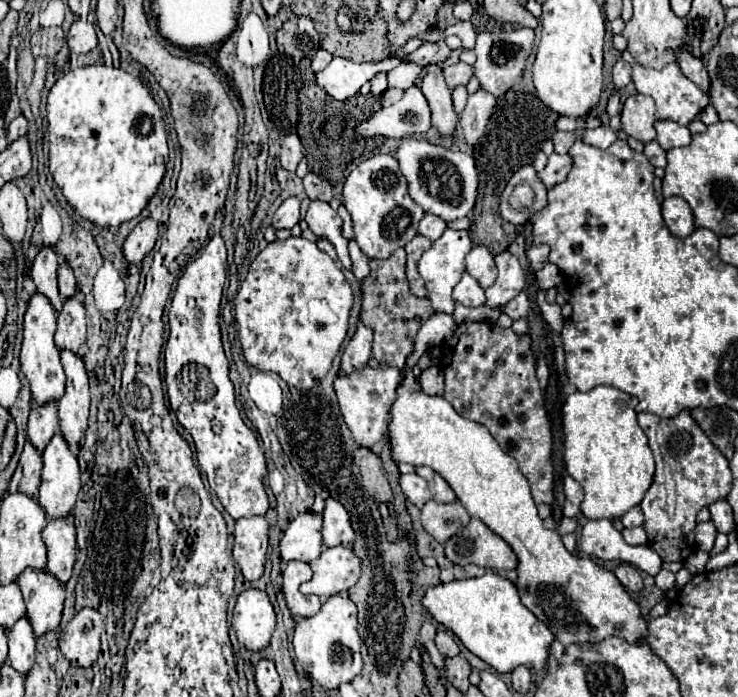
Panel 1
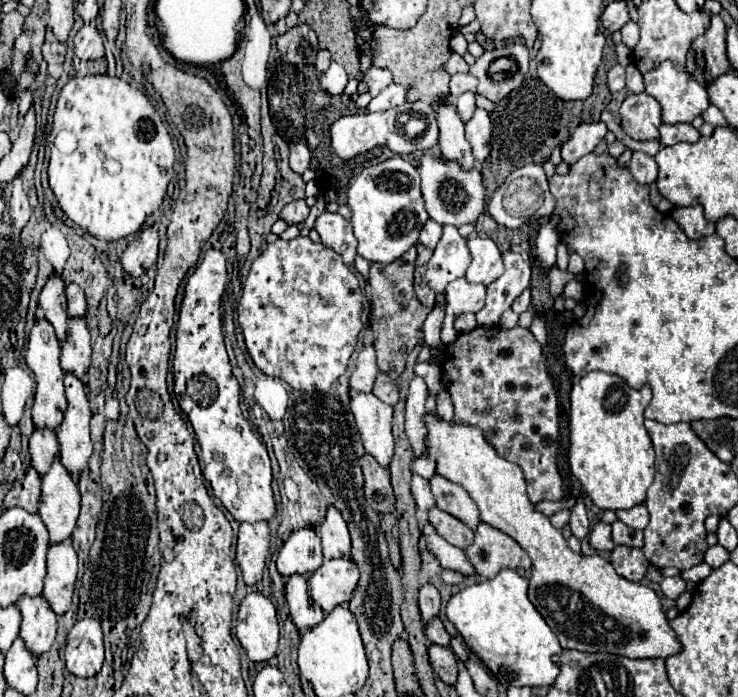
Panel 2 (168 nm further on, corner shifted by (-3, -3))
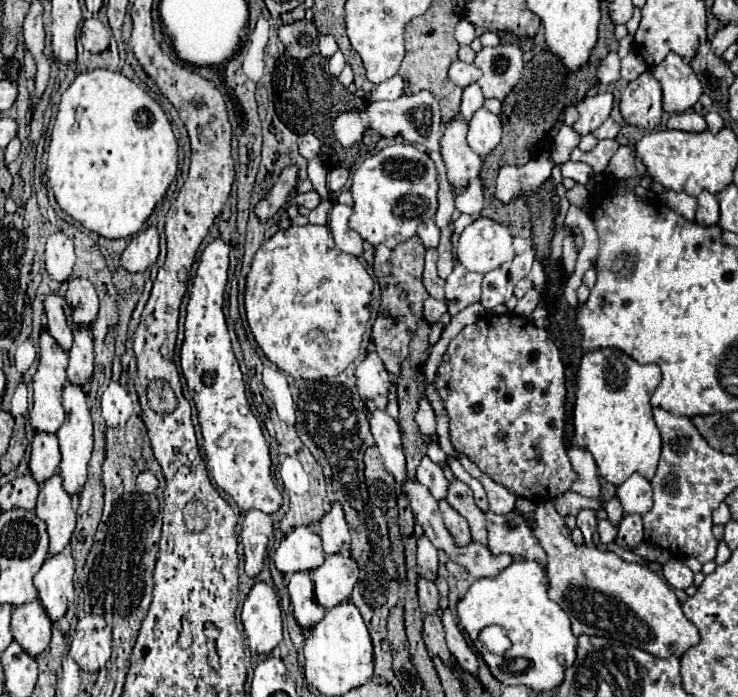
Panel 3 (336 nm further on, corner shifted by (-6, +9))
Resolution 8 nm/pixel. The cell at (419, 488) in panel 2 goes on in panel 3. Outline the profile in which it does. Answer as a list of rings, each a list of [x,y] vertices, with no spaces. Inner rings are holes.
[[[423,456],[419,468],[417,468],[417,480],[429,488],[431,496],[441,500],[447,494],[447,484],[449,480],[443,476],[443,470],[439,464],[435,464],[429,456]]]

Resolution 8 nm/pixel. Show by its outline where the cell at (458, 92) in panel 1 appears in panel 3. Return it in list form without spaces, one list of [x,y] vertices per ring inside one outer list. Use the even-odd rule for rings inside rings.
[[[475,82],[469,84],[467,88],[463,88],[463,98],[461,98],[461,110],[459,110],[459,114],[465,120],[469,120],[475,114],[475,110],[479,110],[483,106],[483,100],[485,98],[483,98],[481,88]]]

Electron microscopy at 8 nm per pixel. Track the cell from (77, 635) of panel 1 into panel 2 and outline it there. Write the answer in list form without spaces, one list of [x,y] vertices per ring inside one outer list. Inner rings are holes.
[[[84,618],[74,624],[68,632],[68,642],[64,650],[66,668],[80,678],[96,676],[104,662],[102,628],[94,618]]]

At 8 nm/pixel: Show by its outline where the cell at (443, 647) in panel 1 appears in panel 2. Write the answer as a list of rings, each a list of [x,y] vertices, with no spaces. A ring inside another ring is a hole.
[[[432,618],[426,624],[426,638],[428,638],[428,642],[440,644],[440,646],[448,646],[450,644],[450,634],[446,632],[444,624],[440,622],[440,618]]]

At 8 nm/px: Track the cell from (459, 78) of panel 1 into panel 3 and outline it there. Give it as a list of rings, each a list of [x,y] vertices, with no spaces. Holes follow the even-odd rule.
[[[457,60],[457,62],[453,62],[453,64],[449,66],[449,80],[451,80],[453,84],[461,86],[461,88],[477,82],[479,76],[481,76],[481,72],[479,72],[479,68],[477,68],[475,64],[467,64],[467,62]]]

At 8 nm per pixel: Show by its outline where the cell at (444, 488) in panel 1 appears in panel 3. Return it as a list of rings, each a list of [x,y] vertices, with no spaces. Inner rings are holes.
[[[453,478],[449,482],[449,490],[447,490],[447,498],[445,498],[463,518],[467,518],[469,526],[471,526],[471,534],[473,540],[487,544],[487,530],[485,530],[485,512],[475,504],[473,500],[473,492],[471,488],[461,482],[459,478]]]

